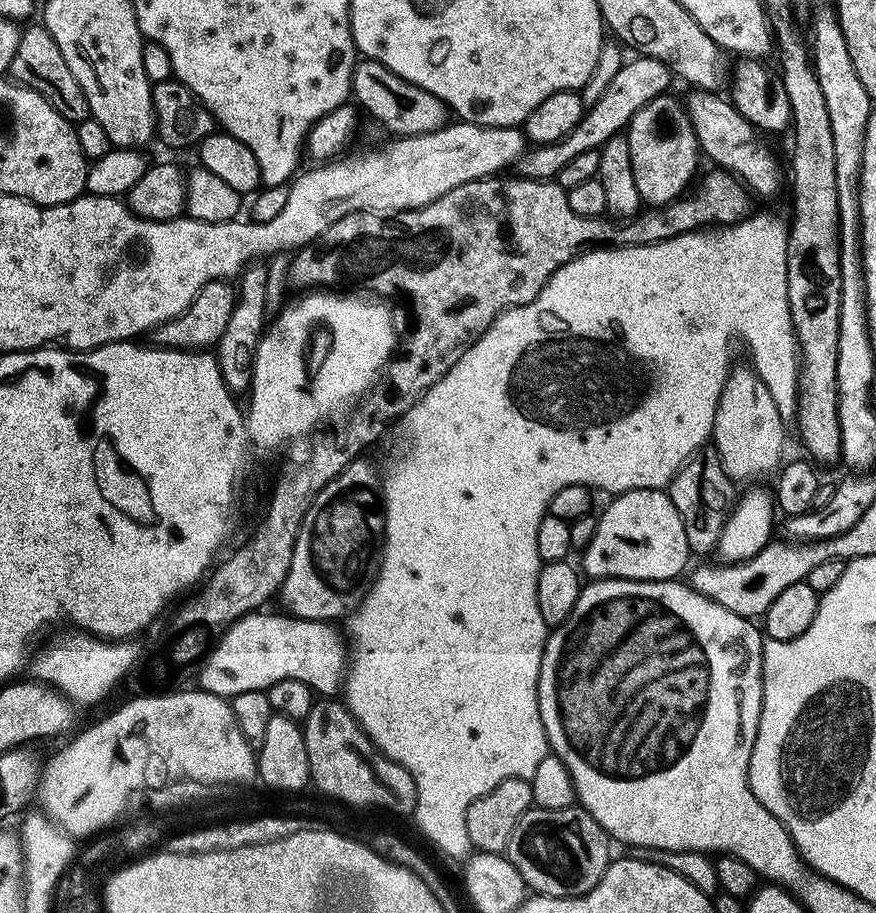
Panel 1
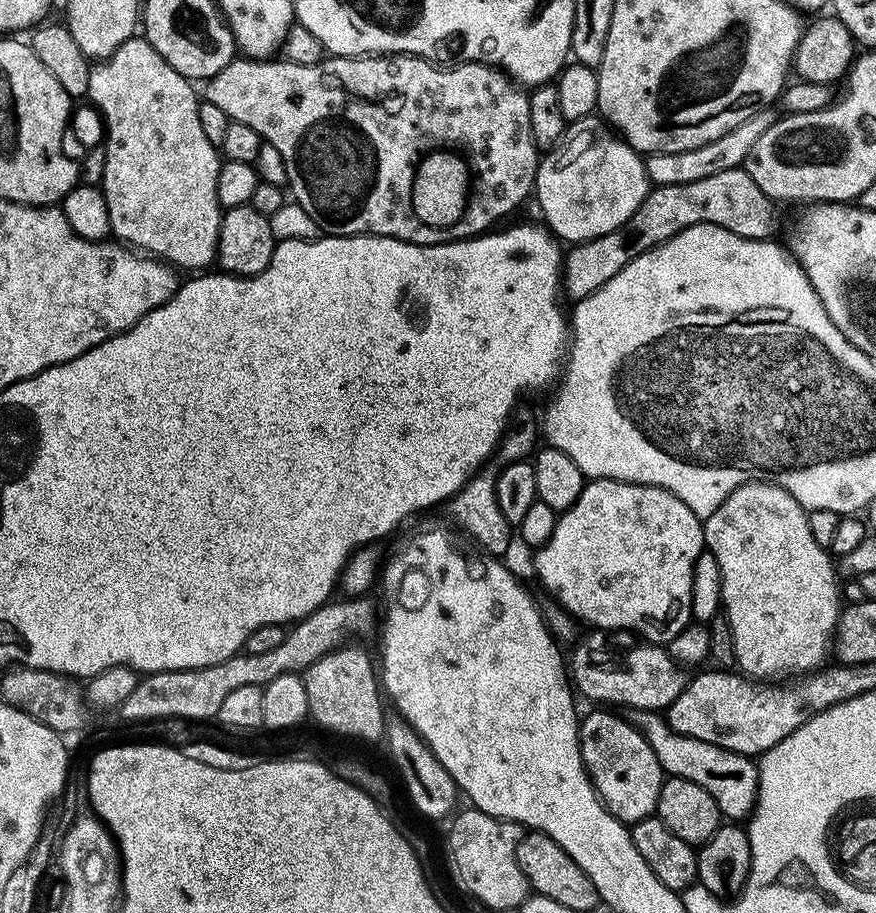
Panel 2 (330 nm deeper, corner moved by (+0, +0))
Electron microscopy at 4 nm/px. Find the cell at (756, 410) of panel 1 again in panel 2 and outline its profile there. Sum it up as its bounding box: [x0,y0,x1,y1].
[704,482,842,678]

